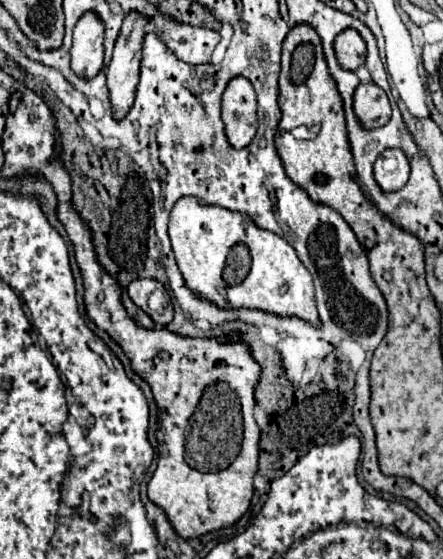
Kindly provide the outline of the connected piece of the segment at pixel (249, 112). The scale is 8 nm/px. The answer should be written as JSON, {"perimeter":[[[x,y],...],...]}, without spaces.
{"perimeter":[[[234,77],[222,95],[222,121],[232,147],[246,147],[258,129],[256,93],[246,77]]]}

